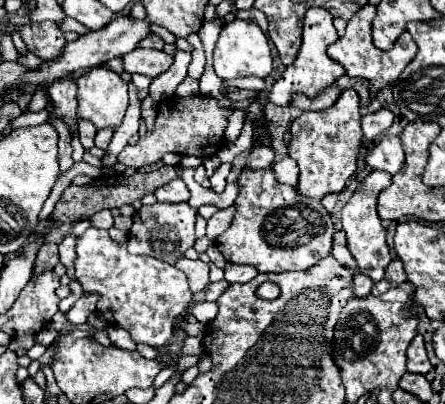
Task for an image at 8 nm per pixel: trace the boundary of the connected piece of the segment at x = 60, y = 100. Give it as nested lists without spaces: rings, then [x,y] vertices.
[[[66,77],[60,81],[54,81],[48,87],[48,95],[50,95],[50,103],[52,103],[52,117],[62,119],[68,129],[70,135],[74,137],[78,133],[78,101],[76,101],[76,87],[74,87],[74,77]]]

